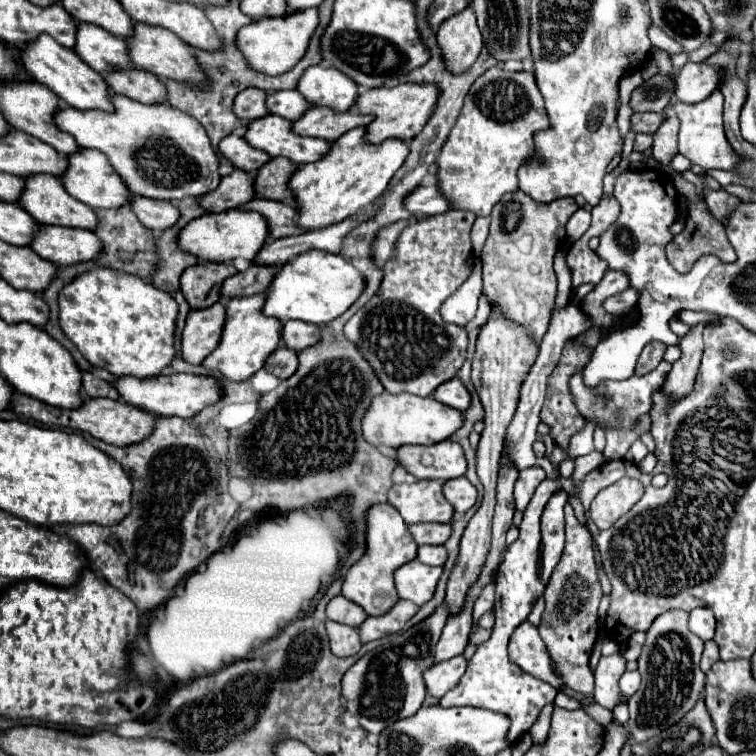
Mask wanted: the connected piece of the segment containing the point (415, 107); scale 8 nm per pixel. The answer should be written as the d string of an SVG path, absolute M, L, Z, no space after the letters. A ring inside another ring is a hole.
M398 84L392 88L372 88L356 98L354 108L360 114L374 114L374 120L366 126L364 140L370 144L380 144L388 138L398 138L410 142L428 122L438 98L438 88L434 84Z

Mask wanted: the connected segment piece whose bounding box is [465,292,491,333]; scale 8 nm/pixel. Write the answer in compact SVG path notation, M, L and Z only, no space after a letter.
M482 292L479 298L476 316L474 320L469 322L465 327L467 332L469 333L470 331L472 331L472 329L477 328L478 326L482 326L482 324L485 324L486 320L488 320L489 318L490 312L491 312L490 304L486 296Z

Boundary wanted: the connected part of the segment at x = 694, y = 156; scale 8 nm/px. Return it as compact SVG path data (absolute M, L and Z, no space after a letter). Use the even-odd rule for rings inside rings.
M714 90L706 100L698 104L682 104L676 102L672 108L680 118L680 132L678 132L678 144L680 154L684 154L692 164L702 166L704 170L718 168L718 170L736 170L740 164L738 154L734 154L734 148L728 144L728 138L724 134L724 122L722 122L722 92Z

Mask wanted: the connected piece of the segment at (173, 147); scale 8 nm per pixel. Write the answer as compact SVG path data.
M110 92L110 102L114 104L114 112L104 110L74 110L70 106L60 108L54 114L54 122L62 132L68 132L76 138L82 148L100 150L116 174L124 180L128 190L146 198L162 198L162 200L180 200L184 196L200 196L214 190L220 182L218 174L218 156L214 154L206 130L202 130L200 122L190 114L170 106L170 104L142 104L128 96Z

